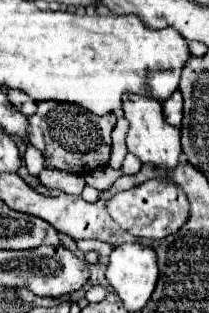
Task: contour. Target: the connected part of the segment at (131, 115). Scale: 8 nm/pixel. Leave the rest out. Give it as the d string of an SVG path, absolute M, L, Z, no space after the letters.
M125 94L123 100L123 112L129 120L129 132L127 132L127 150L133 152L143 164L153 164L155 168L173 170L179 164L181 156L181 134L179 128L173 128L165 122L161 104L157 100L149 100L147 96L133 96Z

